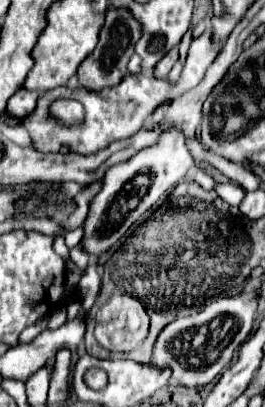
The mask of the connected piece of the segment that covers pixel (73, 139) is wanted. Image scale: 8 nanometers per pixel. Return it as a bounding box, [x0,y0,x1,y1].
[21,30,217,154]

